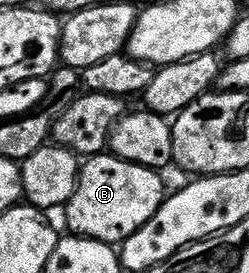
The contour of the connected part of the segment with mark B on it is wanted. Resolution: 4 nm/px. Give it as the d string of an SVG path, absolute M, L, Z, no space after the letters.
M103 151L96 157L81 162L78 171L78 186L70 202L64 206L66 225L75 237L87 237L93 241L103 241L105 245L121 246L156 211L160 211L162 202L168 196L168 188L162 182L163 174L157 169L140 167L128 163Z

